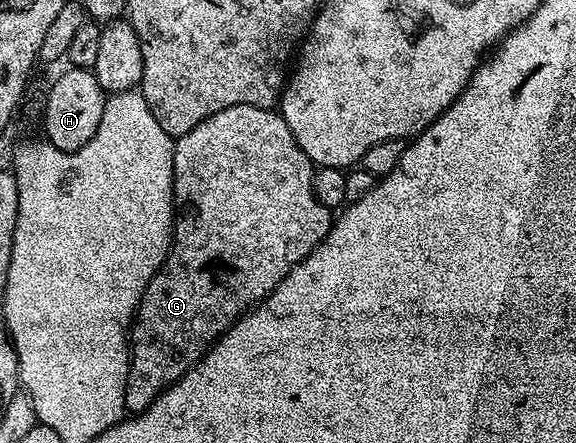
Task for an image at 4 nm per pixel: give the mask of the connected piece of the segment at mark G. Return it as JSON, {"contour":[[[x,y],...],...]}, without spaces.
{"contour":[[[236,105],[227,107],[199,123],[199,127],[191,127],[187,135],[176,138],[173,146],[173,209],[169,213],[169,222],[173,224],[173,243],[169,256],[161,264],[161,270],[151,279],[151,283],[145,288],[145,293],[137,304],[137,312],[131,326],[131,356],[129,358],[129,382],[125,388],[125,408],[130,414],[142,413],[156,399],[164,389],[169,388],[196,365],[209,346],[217,338],[223,336],[226,331],[239,320],[242,315],[248,313],[250,308],[262,301],[281,280],[294,269],[297,264],[308,255],[309,252],[320,243],[333,226],[335,220],[331,210],[319,203],[319,199],[313,193],[313,175],[315,166],[295,143],[291,135],[291,127],[282,119],[280,112],[263,107],[251,107],[250,105]]]}

